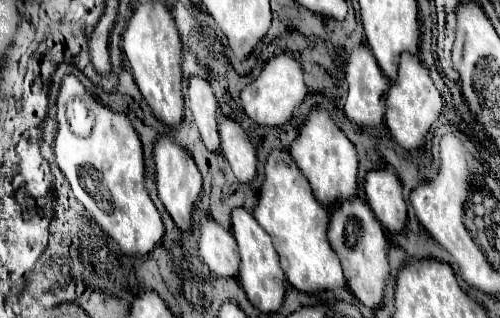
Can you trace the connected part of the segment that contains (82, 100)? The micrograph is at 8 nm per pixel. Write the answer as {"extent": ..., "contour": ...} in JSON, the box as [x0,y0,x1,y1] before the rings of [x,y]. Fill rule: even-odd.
{"extent":[55,78,165,254],"contour":[[[63,78],[57,96],[55,158],[61,172],[71,178],[71,182],[77,182],[77,176],[73,176],[71,168],[77,168],[77,164],[89,164],[78,170],[81,183],[79,186],[73,184],[71,191],[75,199],[97,220],[97,224],[101,224],[101,228],[113,240],[117,240],[125,254],[147,254],[157,242],[161,242],[165,228],[145,190],[145,164],[139,134],[135,132],[125,110],[113,112],[111,108],[103,106],[77,78]]]}

